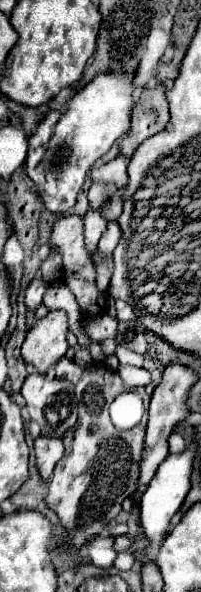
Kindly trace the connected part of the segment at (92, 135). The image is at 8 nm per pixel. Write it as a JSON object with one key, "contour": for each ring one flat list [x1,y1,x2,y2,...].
{"contour":[[97,74,89,86,77,92,61,110,51,112,47,120,37,126,35,134,29,138,25,172,35,182,47,210,55,214,65,214,67,210,71,210,89,168,103,154,107,154,117,138,129,132,133,88,133,76,129,74]]}

